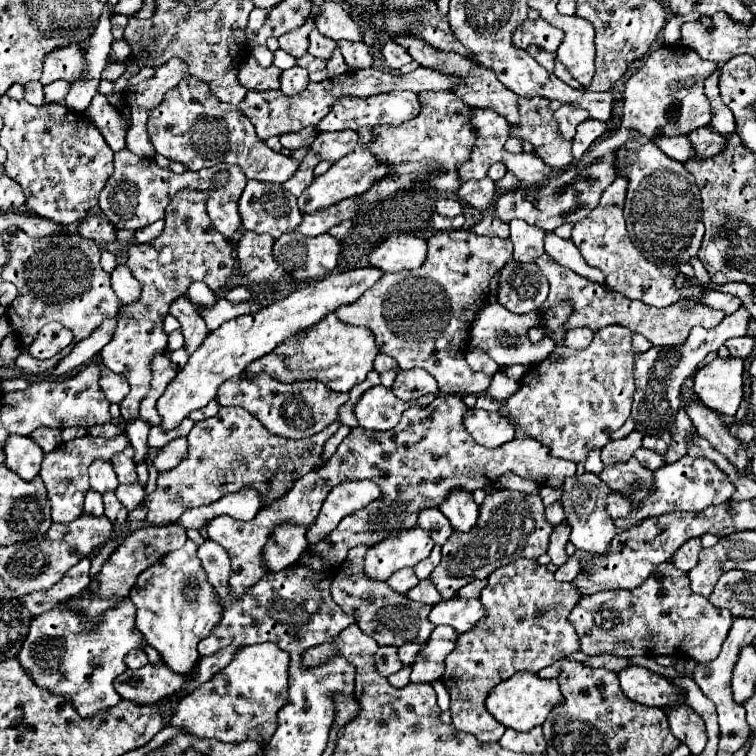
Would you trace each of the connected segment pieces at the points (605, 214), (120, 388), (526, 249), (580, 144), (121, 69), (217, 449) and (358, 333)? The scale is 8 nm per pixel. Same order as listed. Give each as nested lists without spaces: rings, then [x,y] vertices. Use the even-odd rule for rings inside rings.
[[[616,178],[602,194],[600,204],[584,220],[574,224],[572,242],[582,252],[586,264],[600,268],[606,276],[606,288],[612,292],[620,292],[626,298],[638,298],[644,304],[650,304],[656,308],[670,306],[680,298],[694,298],[696,302],[702,303],[704,288],[700,286],[676,288],[674,286],[674,276],[678,273],[683,273],[690,278],[695,276],[694,269],[690,264],[678,264],[678,266],[652,264],[630,242],[628,232],[626,232],[626,224],[624,224],[624,216],[622,216],[626,186],[628,186],[628,182],[624,178]]]
[[[96,354],[92,358],[92,362],[100,368],[100,388],[102,392],[106,394],[106,398],[112,402],[112,404],[120,404],[126,394],[128,394],[128,384],[126,384],[126,378],[124,376],[118,376],[116,372],[110,372],[110,368],[106,368],[102,364],[102,356]]]
[[[522,220],[510,222],[510,240],[514,244],[512,258],[516,262],[534,262],[544,254],[544,232]]]
[[[584,120],[578,128],[576,128],[576,136],[572,140],[572,154],[574,154],[574,162],[578,162],[582,158],[582,154],[588,150],[588,146],[602,136],[602,132],[606,130],[606,122],[600,120]]]
[[[112,62],[108,64],[104,70],[102,70],[102,80],[108,80],[108,82],[116,82],[122,74],[126,72],[126,64],[124,62]]]
[[[220,408],[220,412],[212,418],[206,418],[202,422],[196,422],[196,426],[190,430],[188,434],[188,456],[172,470],[168,472],[160,472],[158,476],[158,488],[156,492],[152,492],[146,500],[148,506],[148,516],[146,520],[150,524],[174,524],[180,514],[184,510],[190,508],[198,508],[210,502],[216,502],[222,494],[228,492],[236,492],[244,486],[252,486],[256,488],[262,498],[264,498],[264,506],[272,504],[274,500],[278,500],[286,490],[292,488],[292,484],[302,478],[306,472],[310,472],[316,464],[320,464],[320,454],[322,454],[322,446],[324,442],[340,428],[340,422],[328,424],[322,432],[310,436],[310,438],[300,438],[300,440],[290,440],[290,438],[282,438],[282,436],[274,436],[270,434],[250,412],[246,412],[244,408]]]
[[[330,314],[322,318],[318,324],[314,324],[314,328],[308,328],[308,332],[298,332],[298,336],[290,336],[290,340],[278,344],[274,352],[254,360],[254,364],[250,364],[242,376],[254,378],[260,374],[268,374],[278,382],[290,384],[318,380],[326,384],[330,390],[350,392],[350,388],[360,384],[372,370],[376,354],[378,348],[374,344],[374,334],[368,328],[344,324],[336,318],[336,314]]]

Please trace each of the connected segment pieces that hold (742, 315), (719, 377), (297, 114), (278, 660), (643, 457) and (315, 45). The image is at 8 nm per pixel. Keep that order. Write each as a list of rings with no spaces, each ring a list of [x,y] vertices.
[[[742,306],[734,314],[726,316],[720,326],[716,328],[702,328],[694,326],[690,330],[690,336],[684,344],[672,346],[672,348],[650,348],[646,352],[634,352],[634,408],[630,418],[636,424],[636,430],[644,436],[662,436],[662,432],[668,432],[674,424],[674,416],[680,408],[680,386],[686,378],[690,378],[696,370],[696,366],[706,358],[706,354],[718,350],[726,340],[744,336],[746,326],[750,320],[750,312]]]
[[[726,358],[702,366],[694,376],[694,392],[712,410],[734,416],[742,402],[744,360]]]
[[[422,66],[410,74],[394,74],[394,72],[382,72],[376,68],[364,68],[364,70],[352,70],[352,72],[348,70],[336,78],[328,78],[328,80],[322,80],[318,84],[310,82],[304,92],[294,94],[294,96],[286,96],[280,90],[248,92],[246,100],[242,100],[242,104],[238,104],[238,108],[254,124],[258,138],[268,140],[270,136],[282,136],[282,134],[298,132],[306,126],[318,124],[328,114],[334,100],[342,98],[342,96],[366,98],[372,94],[382,94],[382,92],[392,92],[392,90],[410,90],[410,92],[420,94],[426,90],[452,90],[458,84],[462,84],[462,80],[458,80],[458,76],[446,76],[446,74],[434,72],[432,68],[422,68]]]
[[[256,644],[256,646],[244,646],[234,654],[234,660],[222,668],[222,672],[216,672],[210,682],[200,684],[196,690],[188,692],[184,698],[180,698],[172,718],[170,726],[182,728],[198,738],[216,738],[230,744],[240,744],[242,740],[254,740],[258,744],[268,744],[276,730],[276,714],[288,700],[288,662],[290,656],[280,650],[276,644]]]
[[[638,448],[638,452],[634,452],[634,456],[638,458],[638,462],[650,470],[658,470],[664,464],[664,458],[648,448]]]
[[[316,28],[310,32],[310,48],[308,48],[308,54],[316,56],[316,58],[324,58],[324,60],[330,60],[332,52],[336,50],[336,42],[330,40],[328,36],[320,34]]]

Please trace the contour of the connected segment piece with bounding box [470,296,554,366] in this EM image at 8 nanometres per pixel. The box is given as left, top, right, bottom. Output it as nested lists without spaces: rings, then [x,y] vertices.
[[[490,296],[486,300],[486,304],[478,310],[478,316],[470,328],[470,346],[474,348],[480,348],[482,352],[488,352],[488,356],[500,364],[500,366],[506,366],[506,364],[524,364],[524,366],[532,366],[532,364],[538,364],[542,362],[552,350],[554,350],[554,342],[544,336],[540,340],[540,344],[532,344],[528,340],[528,328],[536,326],[540,320],[538,320],[538,312],[530,312],[530,314],[512,314],[508,312],[506,308],[502,308],[494,296]]]

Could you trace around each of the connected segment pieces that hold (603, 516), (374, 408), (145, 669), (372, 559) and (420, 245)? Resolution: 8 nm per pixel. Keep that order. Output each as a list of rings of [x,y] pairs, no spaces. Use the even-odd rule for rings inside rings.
[[[584,472],[584,474],[574,474],[570,478],[564,480],[564,488],[562,488],[562,506],[564,506],[564,514],[566,514],[566,522],[570,524],[572,532],[570,532],[570,542],[586,552],[594,552],[594,554],[604,554],[612,542],[612,538],[616,536],[616,526],[610,520],[610,516],[606,514],[606,498],[610,494],[608,484],[604,484],[600,480],[598,474],[594,472]]]
[[[378,384],[362,394],[362,398],[354,408],[354,416],[358,418],[358,424],[362,428],[392,430],[400,422],[400,416],[404,410],[408,410],[410,406],[428,406],[434,398],[436,398],[434,394],[426,394],[418,400],[404,402],[404,400],[398,400],[390,388],[382,388]]]
[[[146,664],[138,670],[126,670],[114,680],[114,688],[124,700],[146,706],[176,692],[184,680],[186,676],[170,672],[166,664]]]
[[[422,528],[402,530],[398,536],[390,536],[368,550],[364,572],[374,580],[388,580],[396,570],[424,560],[432,546],[434,542]]]
[[[392,234],[370,254],[370,264],[382,272],[416,270],[424,260],[426,242],[412,234]]]

